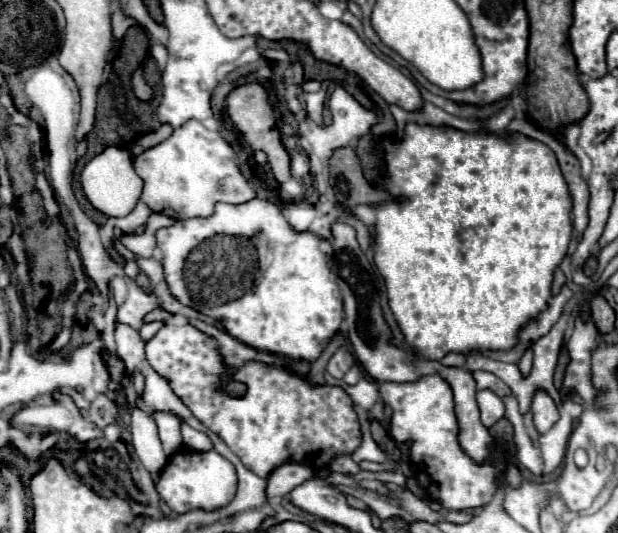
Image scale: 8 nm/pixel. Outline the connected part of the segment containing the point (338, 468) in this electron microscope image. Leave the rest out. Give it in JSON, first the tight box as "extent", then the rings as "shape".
{"extent":[329,456,361,474],"shape":[[[339,456],[329,464],[331,472],[339,472],[339,474],[359,474],[361,468],[359,464],[351,462],[351,456]]]}

